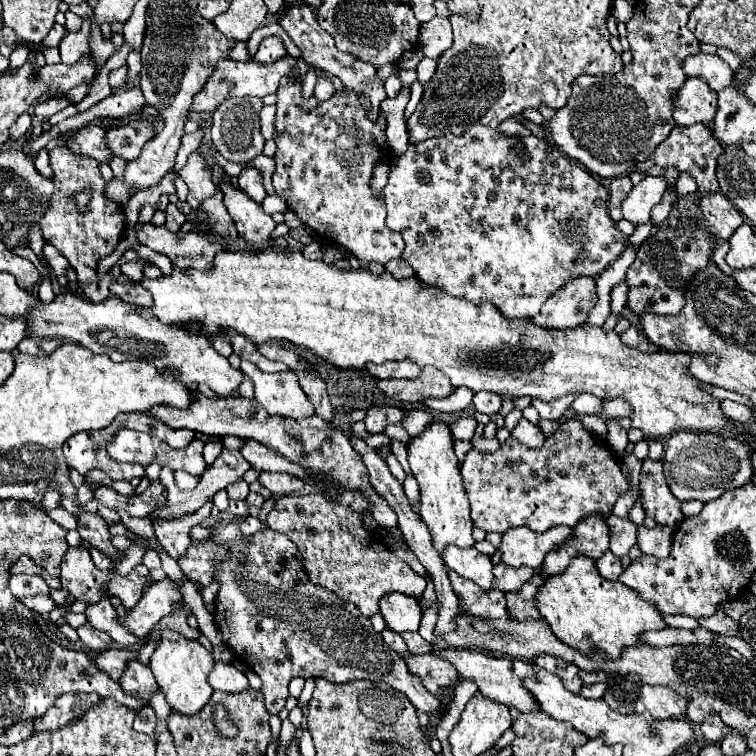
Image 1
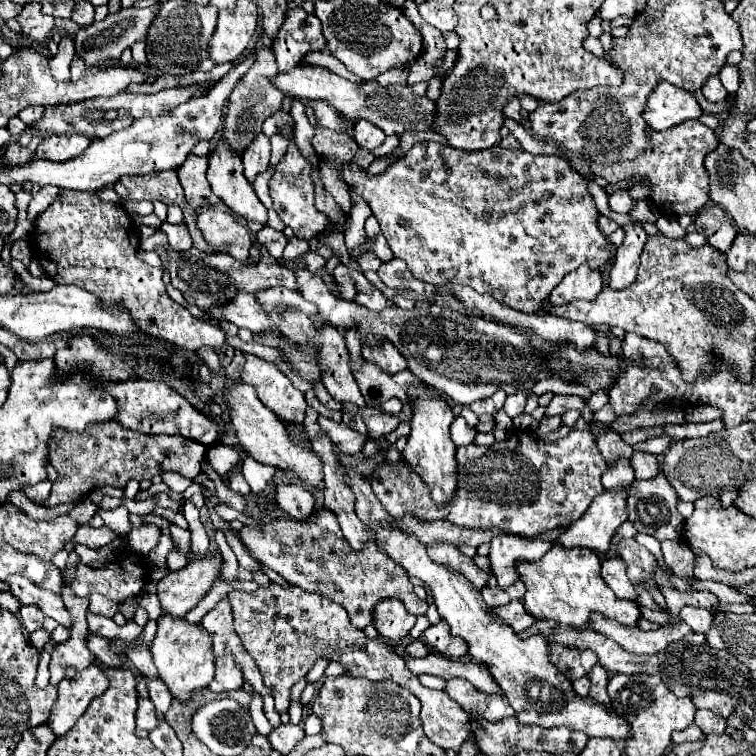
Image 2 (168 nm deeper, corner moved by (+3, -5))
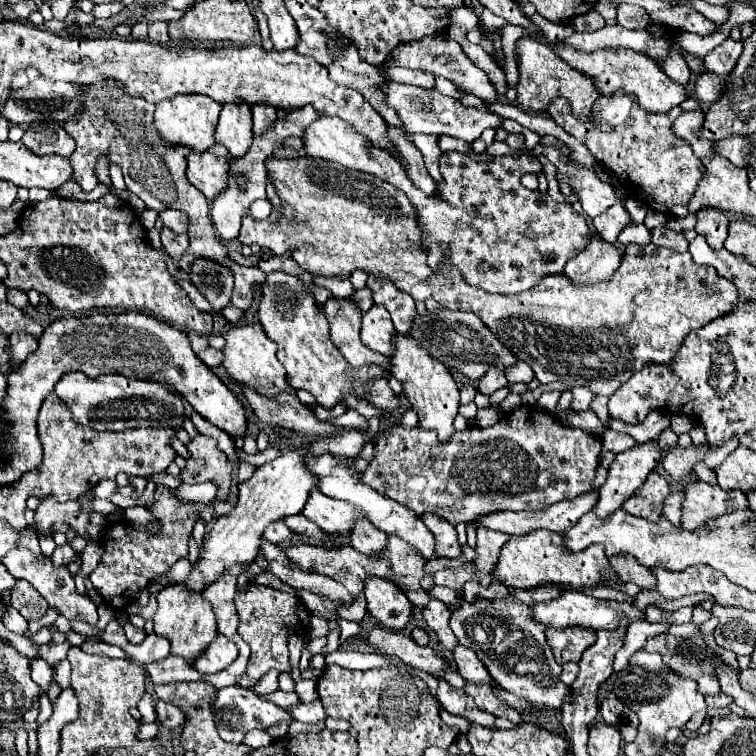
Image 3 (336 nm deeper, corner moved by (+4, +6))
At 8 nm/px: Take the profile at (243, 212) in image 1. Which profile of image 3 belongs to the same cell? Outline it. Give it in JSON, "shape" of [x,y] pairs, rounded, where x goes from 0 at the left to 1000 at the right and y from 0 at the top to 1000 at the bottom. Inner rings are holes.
{"shape":[[[325,132],[294,138],[291,161],[286,169],[286,188],[299,193],[307,209],[328,201],[333,190],[333,148]]]}

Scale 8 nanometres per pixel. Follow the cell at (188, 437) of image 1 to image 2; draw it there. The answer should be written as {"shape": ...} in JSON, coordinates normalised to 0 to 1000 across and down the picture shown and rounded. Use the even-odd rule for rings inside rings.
{"shape":[[[155,557],[126,560],[110,573],[83,573],[75,567],[78,583],[67,586],[65,607],[75,626],[83,631],[70,639],[60,671],[70,671],[94,660],[110,660],[123,639],[165,644],[171,634],[200,634],[213,623],[234,623],[242,631],[258,631],[266,623],[266,607],[274,597],[269,586],[255,586],[253,581],[239,581],[237,575],[192,575],[160,565]]]}

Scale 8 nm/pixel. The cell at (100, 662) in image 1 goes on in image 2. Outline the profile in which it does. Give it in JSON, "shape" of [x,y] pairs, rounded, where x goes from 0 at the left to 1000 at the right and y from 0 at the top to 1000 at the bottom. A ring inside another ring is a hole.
{"shape":[[[120,877],[115,885],[104,888],[97,898],[83,898],[75,909],[78,925],[65,948],[65,959],[73,972],[89,970],[99,954],[112,943],[120,925],[134,919],[144,909],[139,885],[131,877]]]}

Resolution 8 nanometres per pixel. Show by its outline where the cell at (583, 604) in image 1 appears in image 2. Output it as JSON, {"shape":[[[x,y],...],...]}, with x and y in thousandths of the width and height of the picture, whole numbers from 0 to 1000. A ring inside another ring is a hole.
{"shape":[[[734,718],[716,739],[689,742],[684,747],[684,755],[689,761],[689,769],[697,774],[697,784],[692,790],[694,806],[708,819],[734,821],[758,832],[776,832],[784,811],[795,811],[803,819],[813,819],[835,829],[843,829],[848,819],[848,808],[840,795],[819,792],[798,771],[792,761],[795,739],[782,726],[747,726]]]}

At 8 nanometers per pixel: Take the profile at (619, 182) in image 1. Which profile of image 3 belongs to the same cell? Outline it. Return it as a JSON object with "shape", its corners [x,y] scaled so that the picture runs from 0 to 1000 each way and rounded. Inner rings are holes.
{"shape":[[[823,267],[807,272],[799,283],[794,283],[794,286],[786,288],[786,302],[788,302],[788,307],[791,307],[799,317],[804,317],[804,320],[815,320],[815,317],[817,317],[817,310],[820,310],[831,296],[833,296],[833,286],[831,286],[831,280],[828,280],[828,275],[825,275]]]}

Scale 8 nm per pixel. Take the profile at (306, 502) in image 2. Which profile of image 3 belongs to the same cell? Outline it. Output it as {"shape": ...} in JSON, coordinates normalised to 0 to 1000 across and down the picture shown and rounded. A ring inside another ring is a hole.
{"shape":[[[423,648],[410,651],[399,680],[439,709],[463,709],[468,690],[474,685],[484,685],[481,677],[476,677],[476,672],[471,672],[468,667],[434,659]]]}

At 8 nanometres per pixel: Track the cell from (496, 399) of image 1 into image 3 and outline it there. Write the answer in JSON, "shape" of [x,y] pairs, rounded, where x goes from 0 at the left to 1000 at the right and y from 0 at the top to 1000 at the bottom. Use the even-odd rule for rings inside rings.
{"shape":[[[648,487],[635,503],[632,503],[632,516],[643,524],[653,521],[659,513],[667,513],[672,511],[672,503],[667,497],[667,492],[661,487]]]}

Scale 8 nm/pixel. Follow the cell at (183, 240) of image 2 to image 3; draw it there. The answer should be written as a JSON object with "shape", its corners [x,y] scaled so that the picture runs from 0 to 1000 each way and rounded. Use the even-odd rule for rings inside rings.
{"shape":[[[214,304],[214,310],[212,310],[212,320],[214,320],[214,325],[217,325],[217,331],[222,333],[222,339],[230,344],[230,347],[235,347],[238,341],[241,341],[241,336],[246,333],[246,328],[249,328],[249,315],[246,315],[246,310],[230,310],[228,304]]]}

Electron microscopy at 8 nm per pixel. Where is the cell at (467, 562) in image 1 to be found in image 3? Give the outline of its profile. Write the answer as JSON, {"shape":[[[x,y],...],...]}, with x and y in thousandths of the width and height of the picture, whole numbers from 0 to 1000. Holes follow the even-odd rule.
{"shape":[[[561,680],[556,683],[556,688],[566,696],[566,701],[574,706],[577,714],[577,733],[579,735],[590,735],[590,738],[606,738],[608,735],[608,720],[606,720],[606,709],[598,693],[585,690],[582,685],[571,683],[571,680]]]}

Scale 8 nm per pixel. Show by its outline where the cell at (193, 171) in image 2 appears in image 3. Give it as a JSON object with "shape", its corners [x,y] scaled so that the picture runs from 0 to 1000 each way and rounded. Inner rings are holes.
{"shape":[[[278,201],[249,206],[249,238],[275,262],[283,265],[302,246],[302,214],[291,212]]]}

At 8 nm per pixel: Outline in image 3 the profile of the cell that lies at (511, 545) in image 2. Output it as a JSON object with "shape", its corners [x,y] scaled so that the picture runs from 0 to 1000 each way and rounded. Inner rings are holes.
{"shape":[[[632,698],[632,717],[630,717],[630,757],[627,757],[627,767],[643,778],[651,770],[651,754],[659,743],[659,733],[661,725],[672,717],[672,706],[667,704],[656,704],[656,701],[646,701],[646,698]]]}

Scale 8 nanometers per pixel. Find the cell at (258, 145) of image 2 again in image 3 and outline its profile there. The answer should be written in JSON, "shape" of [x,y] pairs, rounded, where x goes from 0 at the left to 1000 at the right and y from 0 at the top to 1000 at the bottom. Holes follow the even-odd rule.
{"shape":[[[333,138],[333,156],[336,156],[333,175],[336,177],[352,175],[360,167],[360,161],[368,156],[365,148],[368,148],[365,140],[357,140],[357,138]]]}

